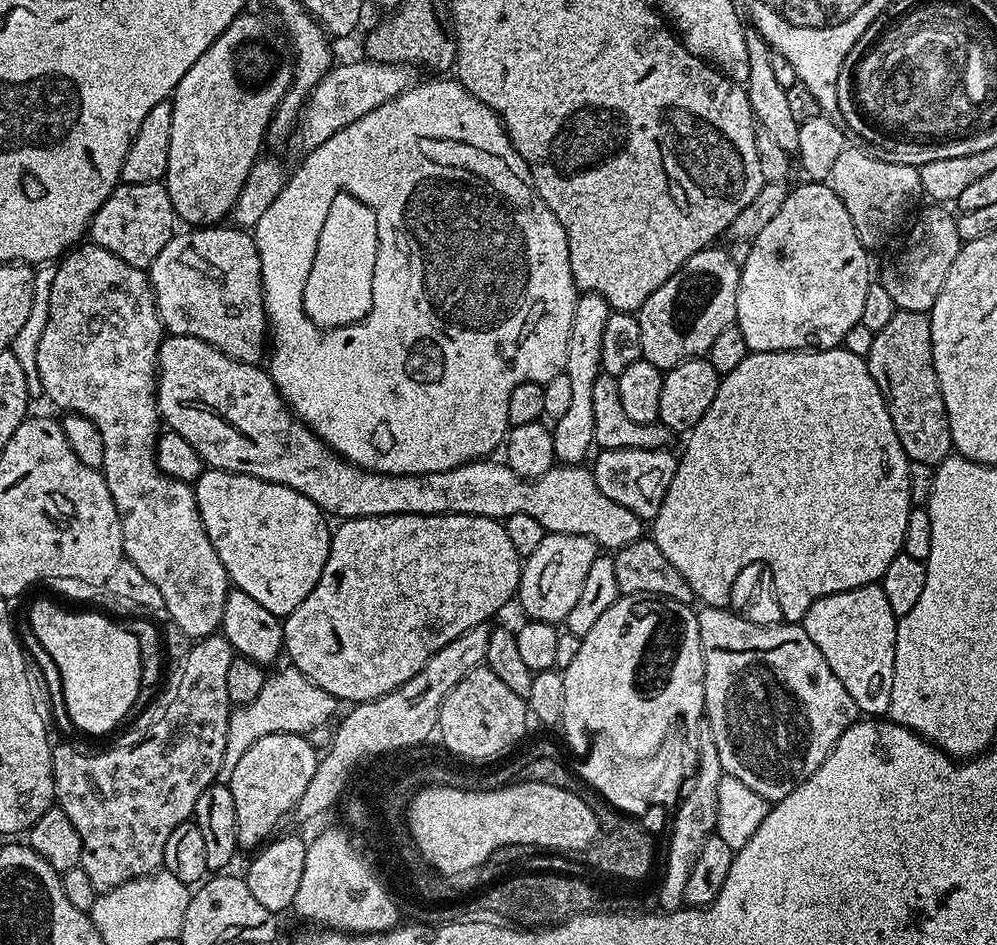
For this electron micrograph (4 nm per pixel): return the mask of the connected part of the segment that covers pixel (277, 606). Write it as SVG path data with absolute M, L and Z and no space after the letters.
M205 470L196 479L194 491L202 526L206 526L206 534L218 558L222 558L229 581L250 594L258 606L281 618L290 615L300 605L302 598L314 590L318 578L322 578L322 566L326 566L332 541L325 513L314 502L310 502L310 498L298 494L298 490L290 490L281 484L266 482L241 472Z

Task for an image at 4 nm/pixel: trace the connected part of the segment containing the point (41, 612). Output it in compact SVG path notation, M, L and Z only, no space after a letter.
M52 600L34 601L28 608L26 623L34 630L38 642L46 646L46 654L54 658L54 666L58 666L58 674L62 678L62 698L73 729L77 733L89 732L92 736L104 736L114 731L123 722L124 715L136 708L140 689L138 638L134 638L123 623L115 624L108 616L99 616L96 612L71 612Z

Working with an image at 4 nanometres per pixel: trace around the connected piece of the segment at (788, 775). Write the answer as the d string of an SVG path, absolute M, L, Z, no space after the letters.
M707 606L697 611L696 617L704 655L704 716L710 722L725 773L744 782L766 801L786 798L826 762L838 738L856 723L858 709L854 698L846 694L846 686L826 666L822 650L810 642L803 623L755 625L728 608Z

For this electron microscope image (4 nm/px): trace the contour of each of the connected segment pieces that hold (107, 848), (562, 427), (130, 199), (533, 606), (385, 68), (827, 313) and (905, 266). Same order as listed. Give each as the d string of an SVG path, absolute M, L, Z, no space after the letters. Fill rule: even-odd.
M223 634L199 637L192 649L179 665L180 677L176 680L176 689L172 692L172 701L164 708L164 713L148 728L148 737L132 744L129 748L108 748L105 752L92 752L87 756L84 752L75 752L68 744L57 743L52 749L52 773L54 774L54 790L56 804L74 822L74 830L82 838L82 864L92 873L97 893L109 892L131 880L134 873L148 875L157 871L164 863L166 838L182 821L195 813L198 794L206 790L206 786L217 783L222 754L226 754L226 730L228 729L228 713L230 705L226 694L226 674L230 671L233 658L230 642ZM198 702L198 762L176 762L176 758L166 760L162 754L162 742L166 742L166 734L170 734L170 726L176 720L180 710L192 710Z
M580 292L574 306L574 322L570 322L570 342L566 346L566 366L563 375L570 378L571 401L562 414L552 425L552 437L554 438L554 454L560 464L579 465L580 460L588 451L591 453L594 448L594 382L602 375L600 363L602 362L602 334L606 327L606 318L610 318L613 312L612 307L602 298L593 292Z
M121 182L94 214L90 225L90 240L91 243L102 246L102 250L110 250L110 254L122 258L122 262L130 262L130 266L148 270L151 269L154 258L158 258L162 246L170 242L177 228L178 217L163 183Z
M561 532L545 534L538 550L527 556L520 570L518 604L520 600L523 615L529 620L547 624L559 625L567 621L570 609L578 602L586 573L597 555L598 546L590 536Z
M367 58L359 59L349 64L337 63L329 68L305 100L298 121L298 136L300 132L300 140L305 144L305 149L318 147L326 142L326 138L338 134L338 130L350 126L350 122L358 122L358 118L370 114L370 110L401 96L413 83L413 69L407 64L383 64Z
M803 182L788 193L786 202L782 202L782 210L774 214L762 234L752 239L750 258L740 269L740 285L738 286L738 302L736 303L736 325L742 330L742 338L746 338L749 352L798 352L801 350L819 350L821 348L839 348L844 343L846 334L862 318L862 302L866 298L866 290L870 283L868 277L869 249L865 248L855 232L854 222L847 213L846 206L840 201L835 190L824 182Z
M928 206L916 216L900 253L881 270L878 282L886 286L890 298L894 298L897 309L905 312L931 313L934 302L938 302L938 294L942 294L942 286L946 282L946 274L950 274L950 266L954 266L954 258L958 258L962 241L958 238L956 216L948 213L944 206Z

